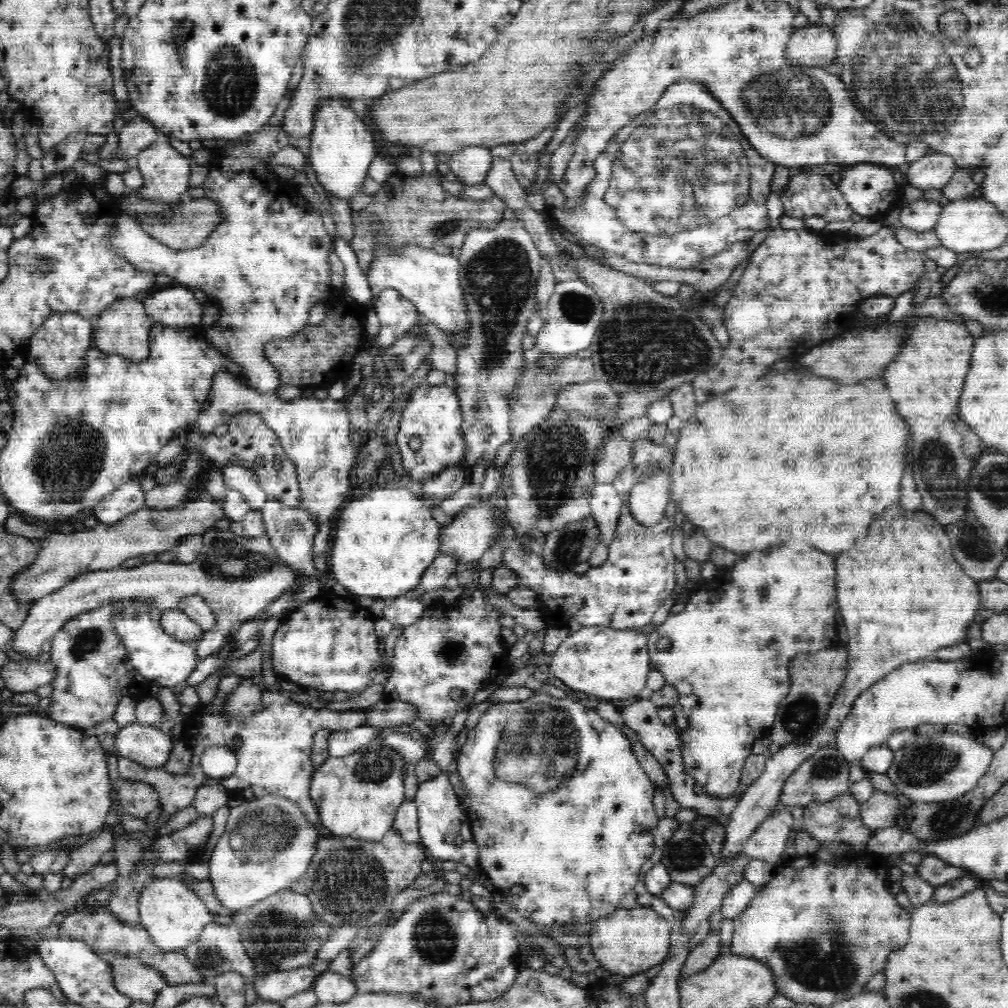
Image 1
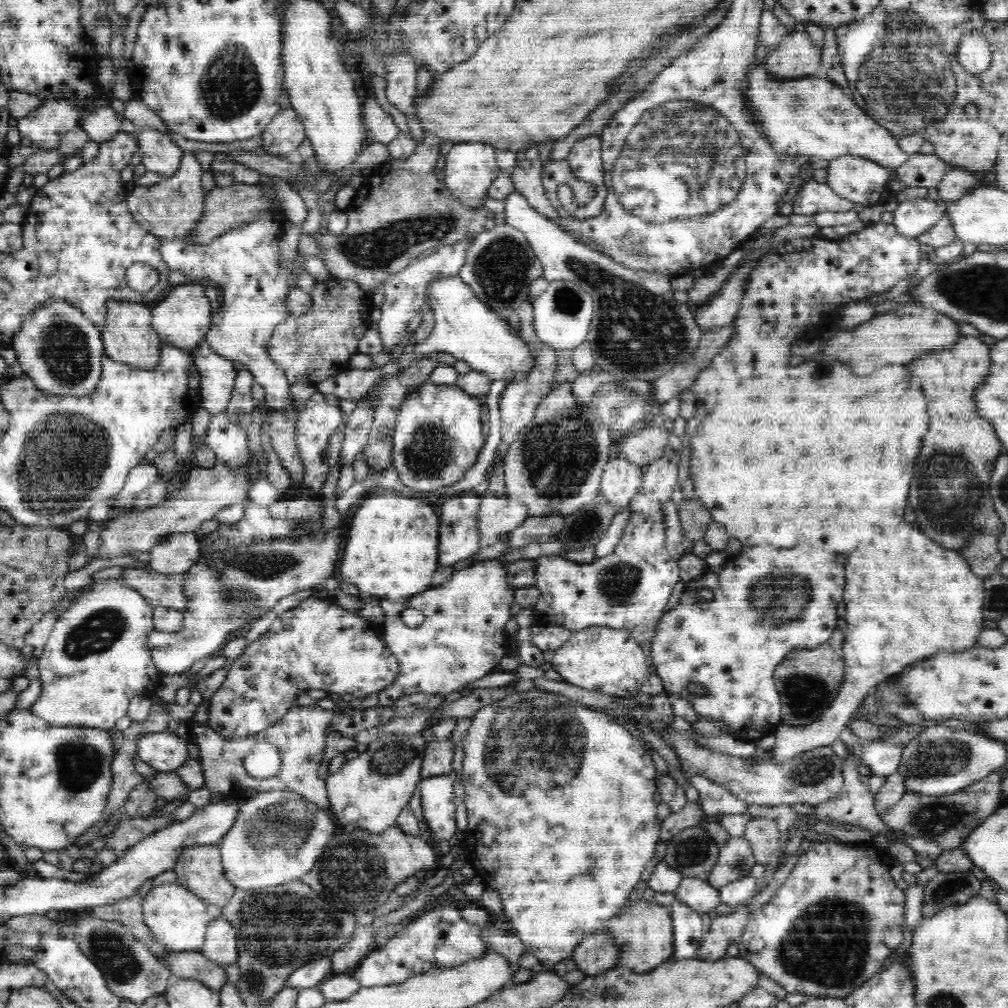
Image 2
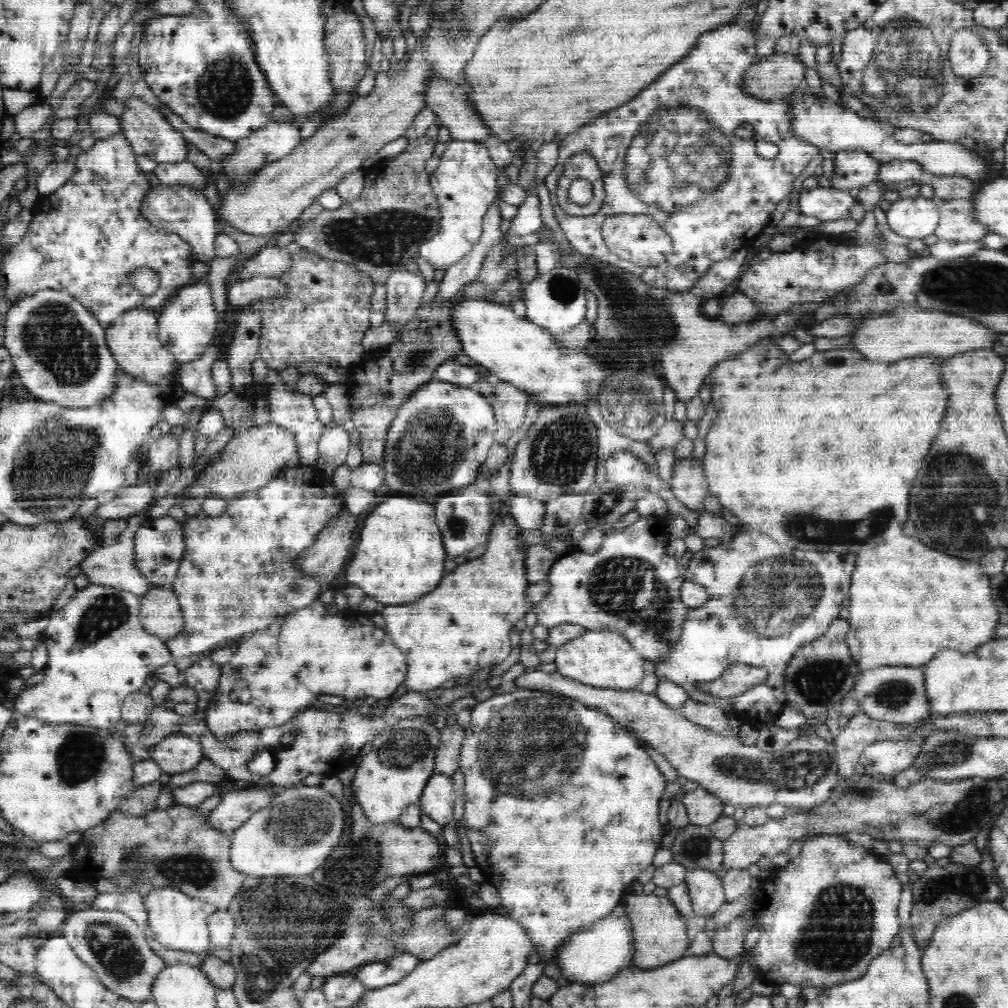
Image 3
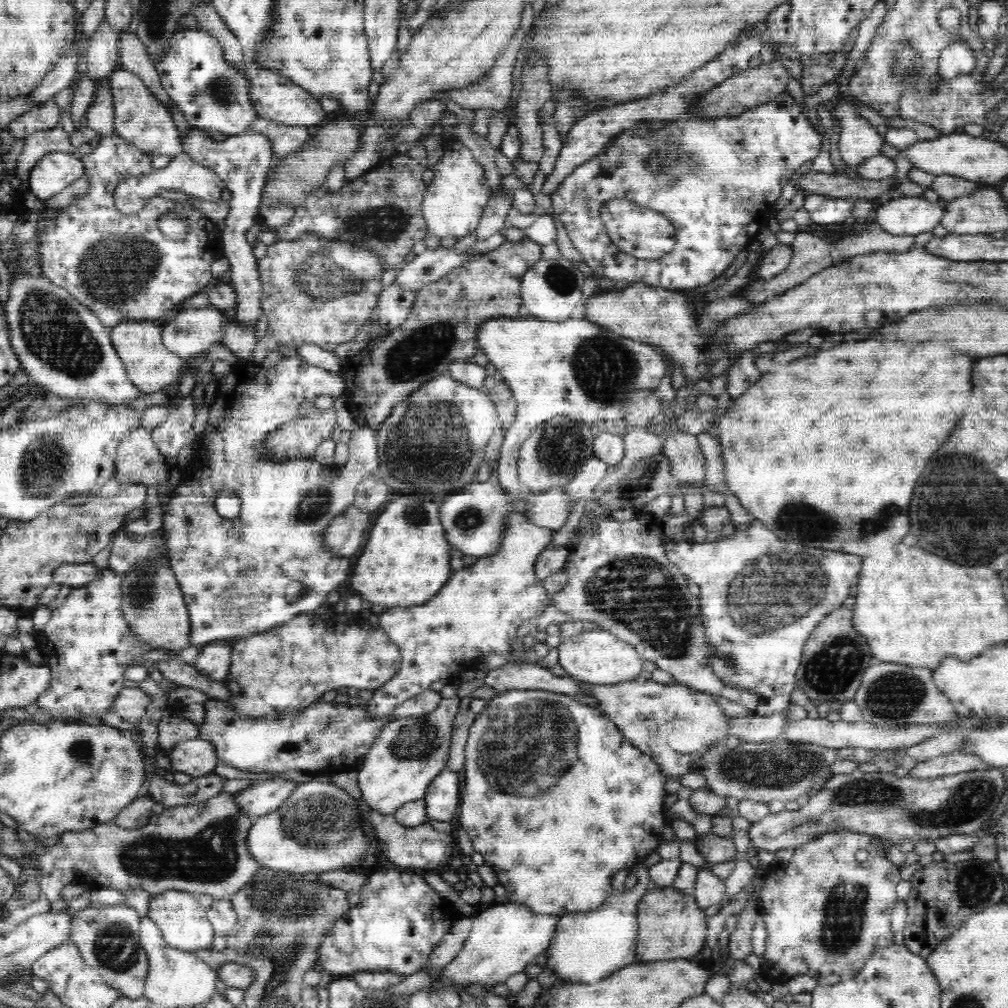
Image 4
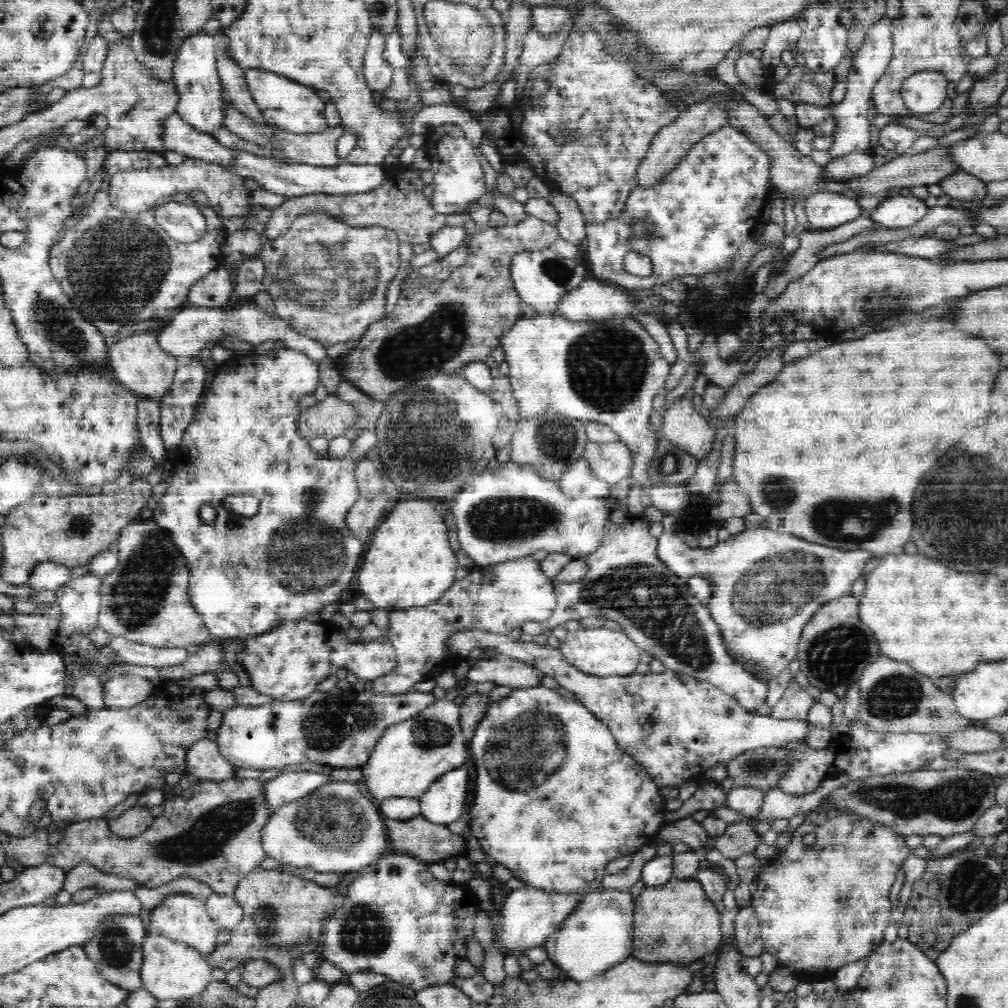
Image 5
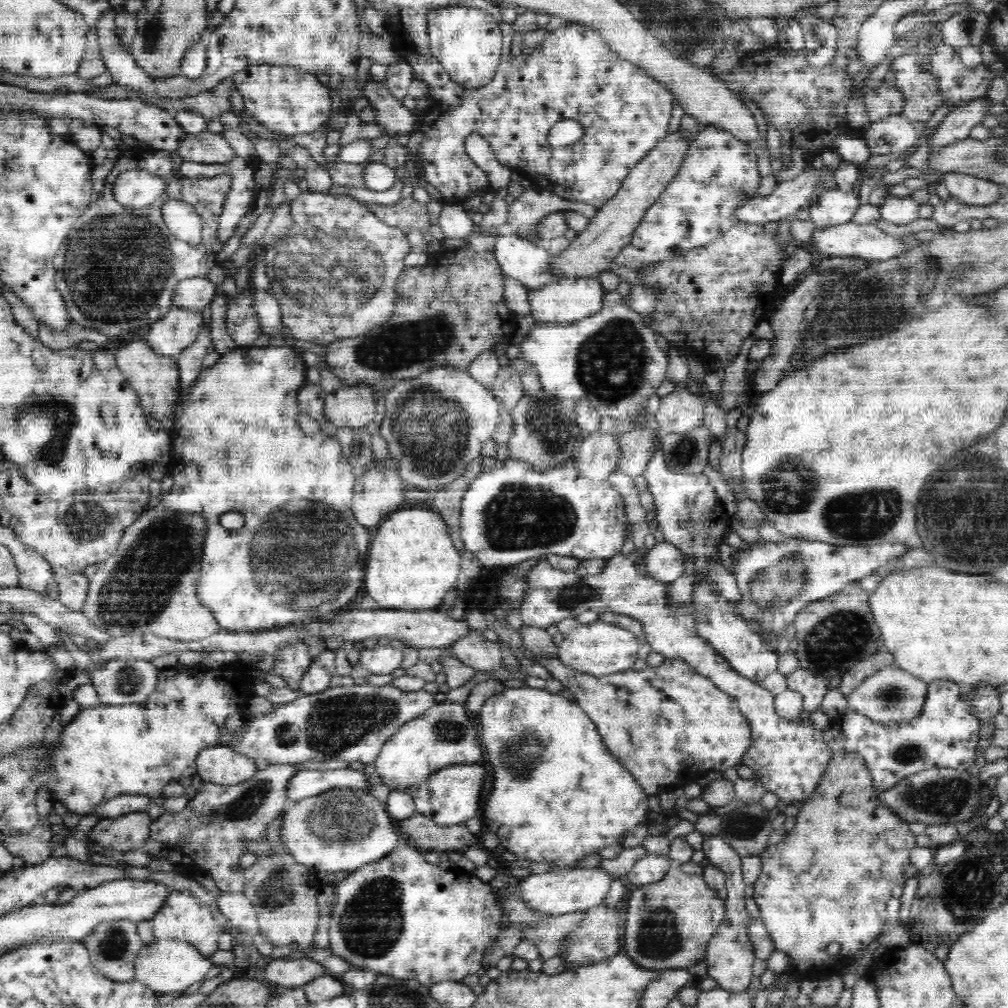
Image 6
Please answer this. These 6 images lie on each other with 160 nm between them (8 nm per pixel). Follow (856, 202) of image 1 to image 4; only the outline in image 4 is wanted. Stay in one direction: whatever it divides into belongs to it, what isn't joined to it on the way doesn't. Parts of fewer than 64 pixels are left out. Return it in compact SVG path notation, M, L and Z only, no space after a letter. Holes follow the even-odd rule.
M839 100L831 113L841 126L838 150L848 167L854 169L866 158L880 155L885 138L882 138L871 124L868 124L868 120L856 111L854 103Z

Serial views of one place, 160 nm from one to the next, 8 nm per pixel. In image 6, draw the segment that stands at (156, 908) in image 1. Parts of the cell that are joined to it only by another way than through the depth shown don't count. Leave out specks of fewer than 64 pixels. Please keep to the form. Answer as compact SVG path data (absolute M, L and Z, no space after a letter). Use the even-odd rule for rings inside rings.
M172 890L164 904L151 919L156 939L168 938L189 942L205 957L210 957L218 950L218 938L220 938L221 930L216 919L212 916L212 910L198 897L193 896L190 891Z

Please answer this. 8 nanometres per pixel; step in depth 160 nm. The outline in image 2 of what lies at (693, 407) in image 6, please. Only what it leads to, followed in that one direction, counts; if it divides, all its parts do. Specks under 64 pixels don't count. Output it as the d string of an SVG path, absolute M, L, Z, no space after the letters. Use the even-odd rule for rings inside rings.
M696 496L691 501L683 500L679 515L683 536L692 543L703 540L706 528L712 522L710 511L704 507L704 502L696 499Z

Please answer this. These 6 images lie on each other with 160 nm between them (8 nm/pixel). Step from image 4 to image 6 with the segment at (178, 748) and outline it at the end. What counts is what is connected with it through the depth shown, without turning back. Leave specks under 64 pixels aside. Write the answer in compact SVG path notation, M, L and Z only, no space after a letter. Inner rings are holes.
M228 744L202 749L196 757L196 771L206 783L238 785L258 772L255 760L234 751Z

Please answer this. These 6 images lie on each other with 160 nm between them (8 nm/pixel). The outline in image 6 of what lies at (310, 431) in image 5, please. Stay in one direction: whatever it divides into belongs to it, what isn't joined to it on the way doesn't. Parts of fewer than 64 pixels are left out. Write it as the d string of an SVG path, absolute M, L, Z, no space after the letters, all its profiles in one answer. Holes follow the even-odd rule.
M361 383L343 386L327 393L324 416L341 430L365 427L376 413L375 392L372 385Z

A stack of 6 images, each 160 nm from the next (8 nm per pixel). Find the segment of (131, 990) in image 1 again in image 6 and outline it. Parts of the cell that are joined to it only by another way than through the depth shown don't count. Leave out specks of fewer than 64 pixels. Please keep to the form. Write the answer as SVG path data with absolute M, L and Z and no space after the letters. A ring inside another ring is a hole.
M128 919L110 920L98 924L96 930L86 936L84 943L96 972L117 982L132 981L135 978L133 965L141 948L146 945L138 935L136 925L137 923Z

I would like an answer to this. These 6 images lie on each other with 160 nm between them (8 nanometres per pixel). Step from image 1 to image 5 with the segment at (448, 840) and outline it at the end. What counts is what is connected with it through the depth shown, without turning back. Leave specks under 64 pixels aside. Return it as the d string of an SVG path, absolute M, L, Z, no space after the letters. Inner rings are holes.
M466 766L439 776L419 798L422 816L437 825L451 824L462 818L468 782L470 770Z

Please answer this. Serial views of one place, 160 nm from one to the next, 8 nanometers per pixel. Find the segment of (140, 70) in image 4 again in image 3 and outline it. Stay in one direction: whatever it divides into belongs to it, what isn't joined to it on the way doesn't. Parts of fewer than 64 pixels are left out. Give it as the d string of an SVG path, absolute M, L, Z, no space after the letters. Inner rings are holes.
M165 104L160 105L162 105L162 114L171 126L182 134L184 141L196 147L201 153L207 154L213 163L220 162L225 155L234 152L234 142L212 136L202 130L194 130L185 124L178 115L174 114L171 108L168 108Z

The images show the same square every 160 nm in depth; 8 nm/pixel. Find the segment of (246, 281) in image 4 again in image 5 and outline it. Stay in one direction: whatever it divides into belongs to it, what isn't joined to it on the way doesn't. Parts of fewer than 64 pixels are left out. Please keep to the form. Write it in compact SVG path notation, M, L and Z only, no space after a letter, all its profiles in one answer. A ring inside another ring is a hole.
M177 112L161 122L163 152L180 152L191 159L205 160L222 167L236 158L240 150L222 146L216 138L189 125Z

